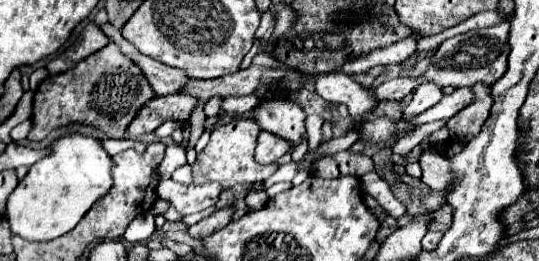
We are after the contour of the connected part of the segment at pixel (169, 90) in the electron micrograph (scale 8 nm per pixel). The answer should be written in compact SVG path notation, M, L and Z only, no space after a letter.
M110 23L102 25L102 31L104 31L118 47L122 47L122 53L126 53L128 57L132 57L132 61L136 61L138 67L144 69L146 79L150 81L150 85L152 85L152 89L156 91L156 95L164 97L164 95L180 93L180 91L186 87L186 83L188 83L188 79L190 79L186 71L174 69L174 67L168 67L168 65L162 65L160 61L154 61L154 59L150 59L150 57L142 57L142 55L134 49L134 45L122 41L120 31L114 29L114 25L110 25Z

